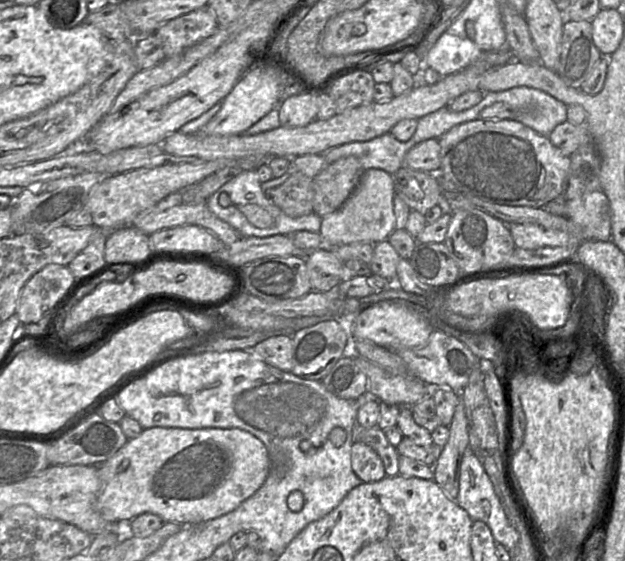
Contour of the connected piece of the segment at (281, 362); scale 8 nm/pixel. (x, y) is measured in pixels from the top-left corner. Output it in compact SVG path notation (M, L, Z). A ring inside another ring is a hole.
M292 334L272 336L244 350L285 372L290 372L293 368Z

